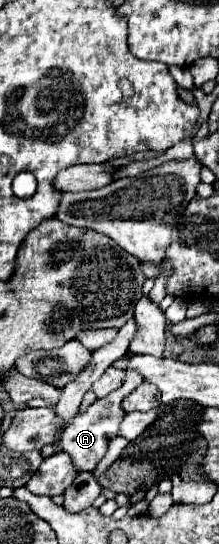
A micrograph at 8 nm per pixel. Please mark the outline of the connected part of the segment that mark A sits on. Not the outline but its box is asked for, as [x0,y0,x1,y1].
[62,369,144,471]

